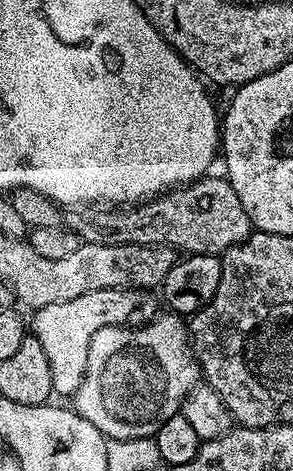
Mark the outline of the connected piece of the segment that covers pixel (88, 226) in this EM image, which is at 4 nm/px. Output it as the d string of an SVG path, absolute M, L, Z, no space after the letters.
M206 176L186 184L182 188L170 189L155 197L152 201L146 201L138 206L124 210L107 210L105 214L85 218L80 211L72 211L67 218L68 227L84 243L103 245L157 245L159 247L174 248L175 251L195 255L197 253L209 253L211 255L222 255L234 244L241 244L253 231L251 219L248 212L241 205L236 191L226 180L226 177Z

